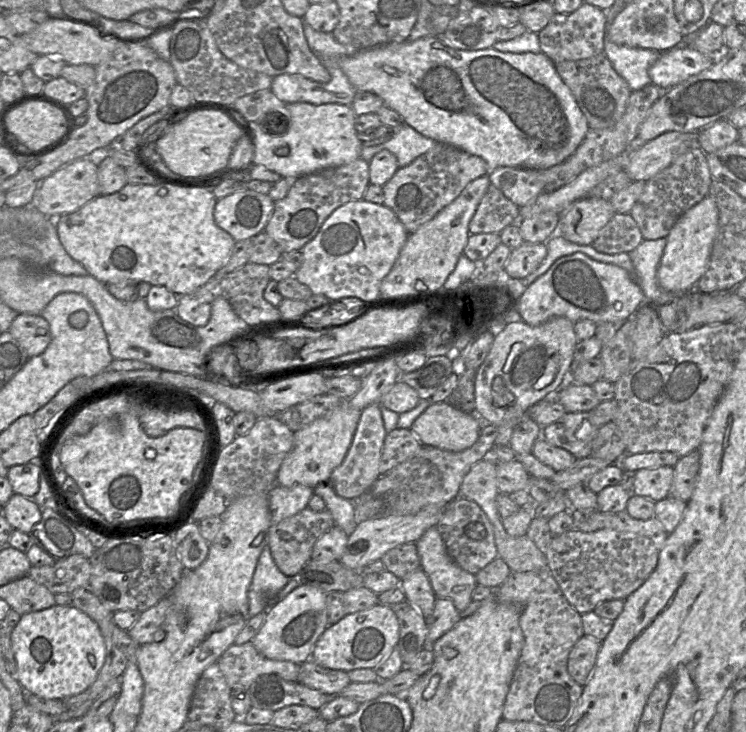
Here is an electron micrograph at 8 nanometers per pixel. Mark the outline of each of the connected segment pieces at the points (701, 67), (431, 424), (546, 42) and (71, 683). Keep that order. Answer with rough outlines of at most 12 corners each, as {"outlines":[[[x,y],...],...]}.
{"outlines":[[[688,45],[661,53],[649,68],[666,90],[715,63]],[[449,402],[432,403],[411,430],[422,445],[459,452],[481,421]],[[583,3],[538,32],[554,63],[604,53],[608,13]],[[74,606],[22,615],[11,632],[26,693],[86,691],[106,660]]]}

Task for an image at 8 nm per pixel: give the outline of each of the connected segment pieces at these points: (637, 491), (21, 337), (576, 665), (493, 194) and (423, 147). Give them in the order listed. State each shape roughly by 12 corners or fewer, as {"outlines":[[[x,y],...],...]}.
{"outlines":[[[673,467],[635,472],[632,494],[669,496]],[[19,314],[8,331],[29,357],[51,341],[41,315]],[[583,635],[569,652],[568,673],[583,687],[601,642]],[[490,184],[469,223],[470,234],[498,233],[520,208]],[[405,122],[393,136],[376,146],[363,147],[360,157],[369,163],[388,150],[402,168],[437,143]]]}

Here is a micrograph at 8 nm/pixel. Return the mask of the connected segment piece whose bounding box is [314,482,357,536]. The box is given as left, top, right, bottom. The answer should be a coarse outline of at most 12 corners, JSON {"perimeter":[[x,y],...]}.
{"perimeter":[[327,482],[314,494],[324,500],[334,525],[350,536],[357,526],[353,501]]}

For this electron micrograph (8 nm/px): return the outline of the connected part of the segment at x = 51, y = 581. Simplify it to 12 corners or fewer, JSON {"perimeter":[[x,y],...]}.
{"perimeter":[[74,554],[28,576],[53,594],[89,586],[89,559]]}

